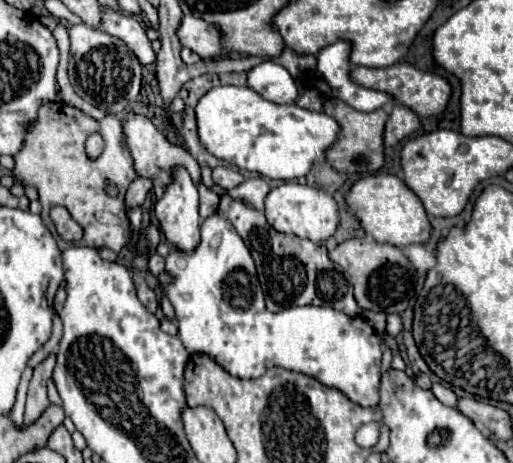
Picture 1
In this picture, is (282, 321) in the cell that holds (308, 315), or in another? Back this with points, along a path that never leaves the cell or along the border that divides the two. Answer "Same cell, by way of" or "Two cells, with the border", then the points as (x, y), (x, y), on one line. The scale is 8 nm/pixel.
Same cell, by way of (295, 317)

